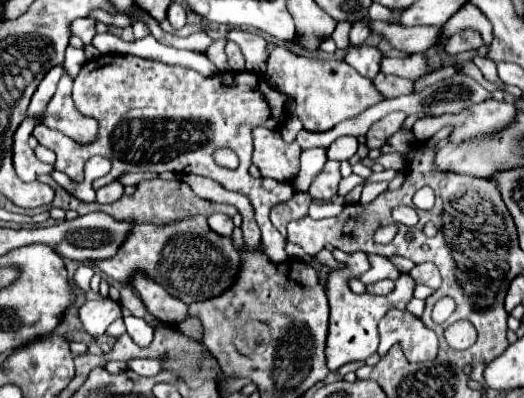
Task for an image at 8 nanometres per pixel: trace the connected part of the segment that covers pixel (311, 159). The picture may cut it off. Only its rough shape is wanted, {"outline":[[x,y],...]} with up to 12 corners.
{"outline":[[325,149],[301,153],[301,173],[293,187],[307,191],[317,171],[327,161]]}

